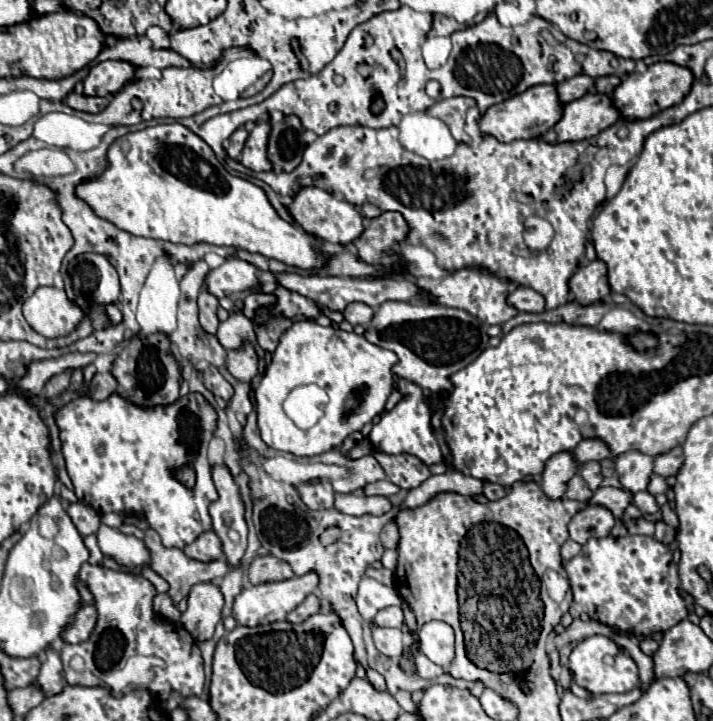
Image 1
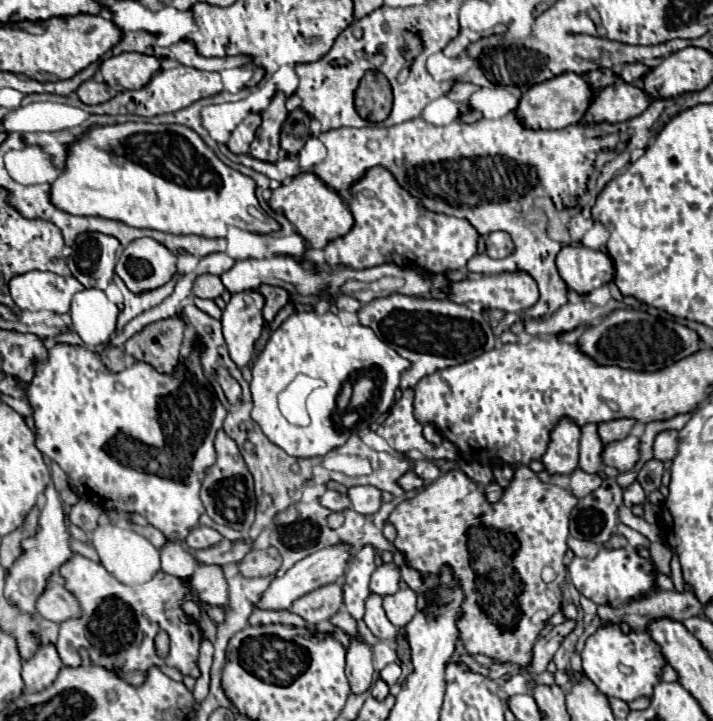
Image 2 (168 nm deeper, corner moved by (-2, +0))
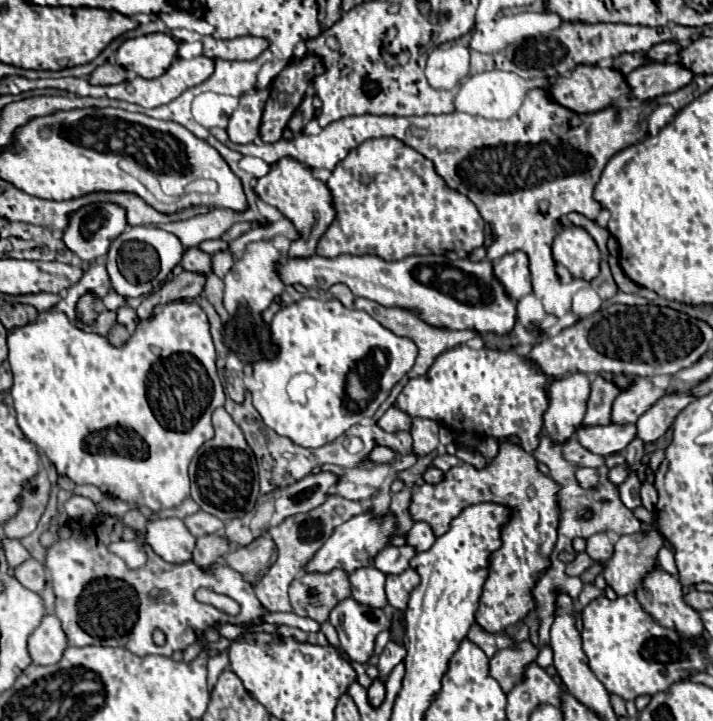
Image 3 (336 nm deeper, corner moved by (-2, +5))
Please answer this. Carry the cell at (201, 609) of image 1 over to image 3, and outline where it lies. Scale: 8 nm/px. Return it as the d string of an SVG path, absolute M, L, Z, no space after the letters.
M224 535L198 537L194 547L194 563L206 569L210 563L214 563L218 557L224 557L228 551L230 551L230 543L228 539L224 539Z

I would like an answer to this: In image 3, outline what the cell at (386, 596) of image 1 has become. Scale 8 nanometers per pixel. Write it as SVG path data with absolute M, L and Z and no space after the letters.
M402 545L402 547L386 547L384 551L380 551L380 555L376 555L374 565L382 571L382 573L402 573L404 569L408 569L410 559L416 555L416 549L410 545Z

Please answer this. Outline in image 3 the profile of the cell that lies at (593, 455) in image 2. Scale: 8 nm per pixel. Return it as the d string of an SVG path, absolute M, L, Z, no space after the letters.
M598 375L592 381L588 411L586 411L586 417L584 417L582 423L584 425L608 425L612 403L614 403L618 393L620 393L620 389L616 387L616 383L612 383L608 379L604 379L602 375Z

